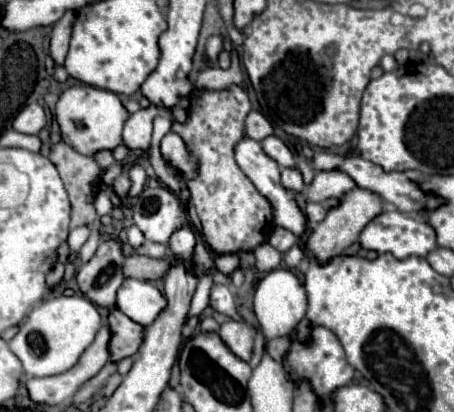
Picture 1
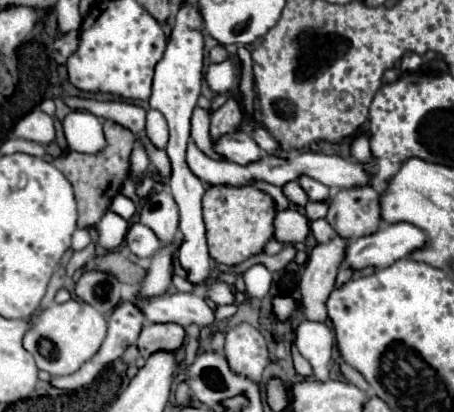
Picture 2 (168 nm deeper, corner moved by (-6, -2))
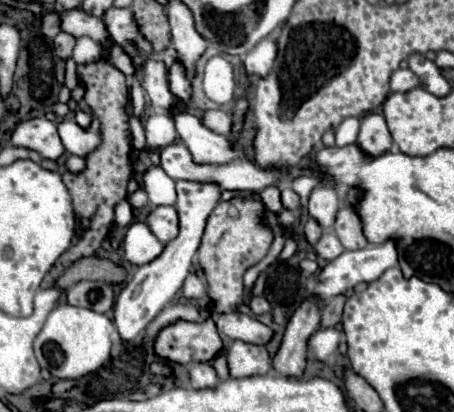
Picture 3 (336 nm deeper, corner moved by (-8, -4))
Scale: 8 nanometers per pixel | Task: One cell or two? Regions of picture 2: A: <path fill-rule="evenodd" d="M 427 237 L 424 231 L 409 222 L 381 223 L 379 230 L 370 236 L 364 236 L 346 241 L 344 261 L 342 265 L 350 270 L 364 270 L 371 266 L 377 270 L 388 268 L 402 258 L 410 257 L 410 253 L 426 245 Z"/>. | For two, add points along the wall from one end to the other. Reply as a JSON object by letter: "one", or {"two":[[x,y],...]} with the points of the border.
{"A":"one"}

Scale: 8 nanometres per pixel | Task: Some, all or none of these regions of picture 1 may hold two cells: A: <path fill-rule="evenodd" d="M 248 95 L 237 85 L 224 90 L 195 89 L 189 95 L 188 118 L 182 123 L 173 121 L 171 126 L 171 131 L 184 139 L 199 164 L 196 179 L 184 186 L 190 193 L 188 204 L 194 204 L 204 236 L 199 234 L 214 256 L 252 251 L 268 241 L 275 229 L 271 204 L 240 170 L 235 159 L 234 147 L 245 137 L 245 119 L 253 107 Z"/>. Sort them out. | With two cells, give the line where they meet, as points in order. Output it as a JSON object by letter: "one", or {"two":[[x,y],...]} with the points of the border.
{"A":"one"}

